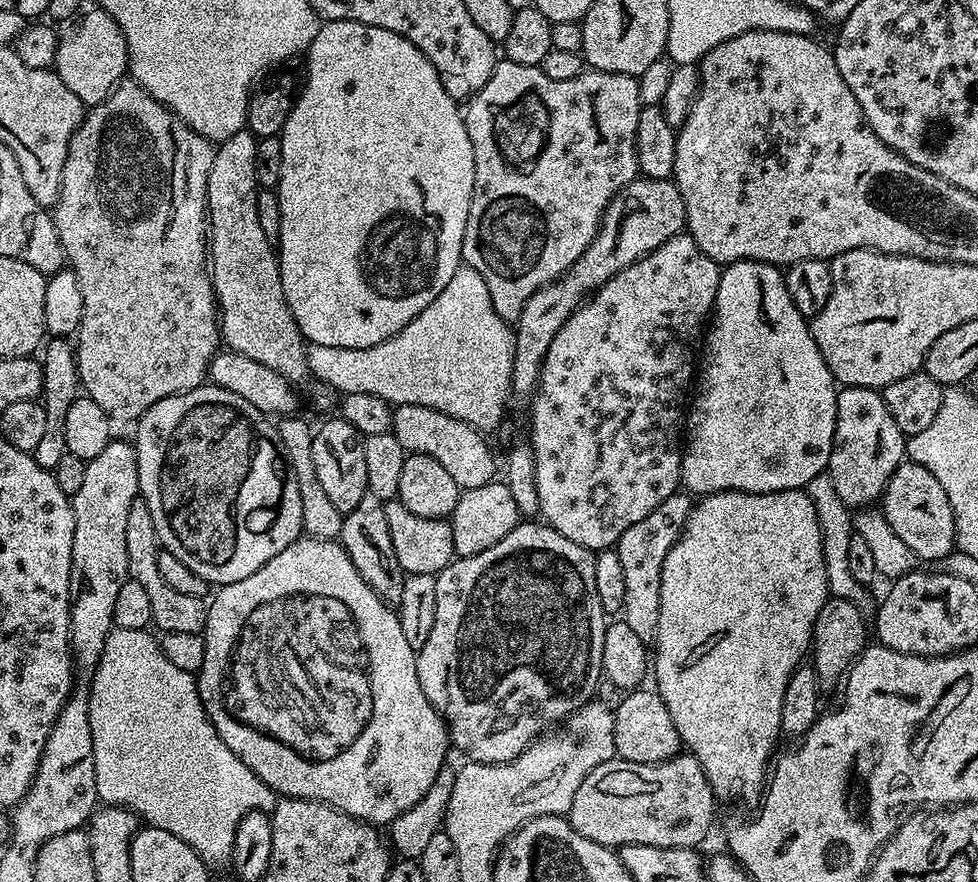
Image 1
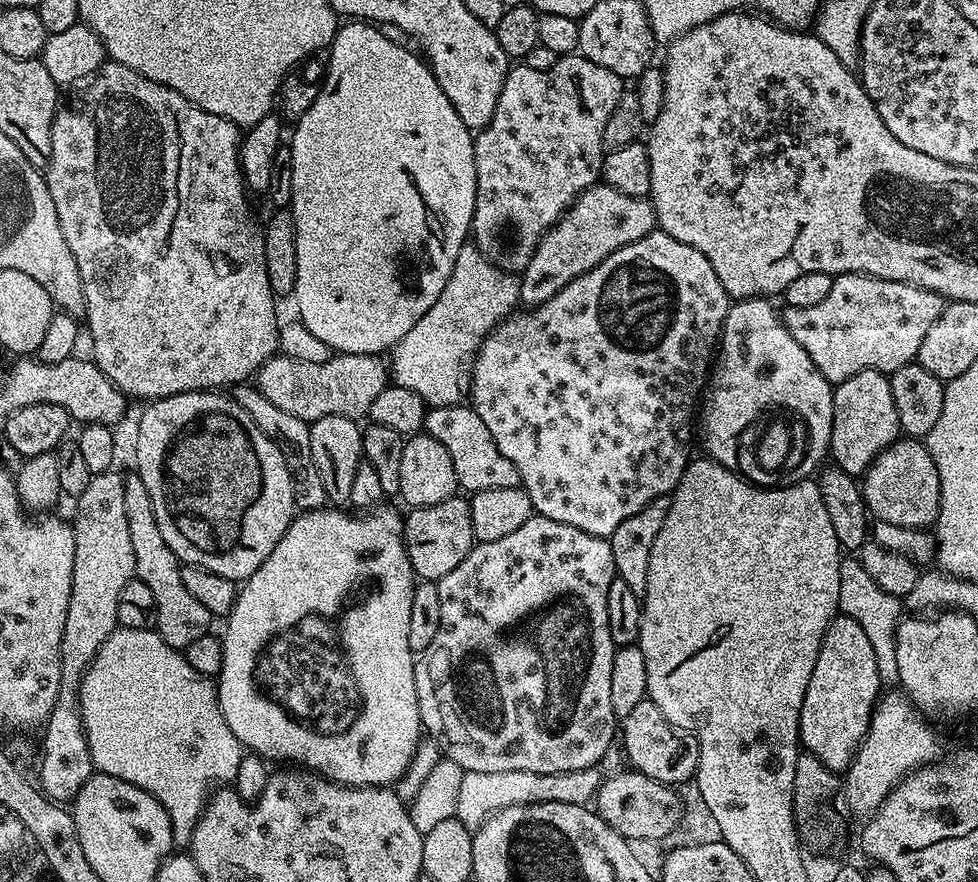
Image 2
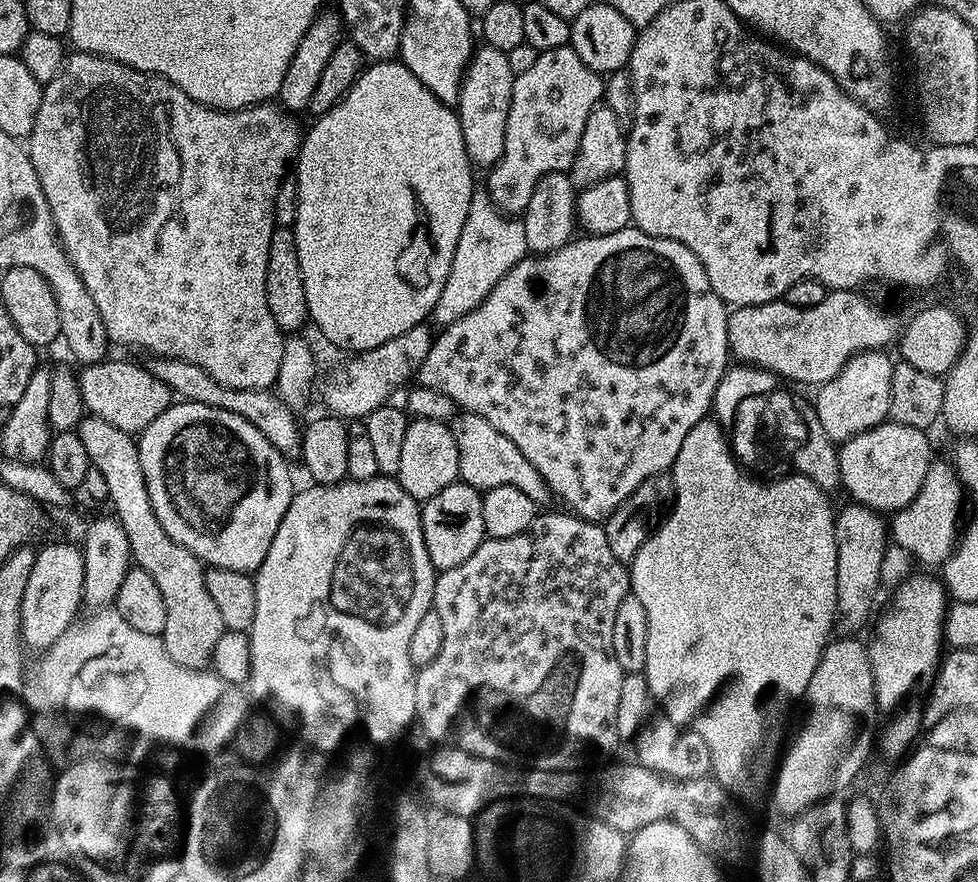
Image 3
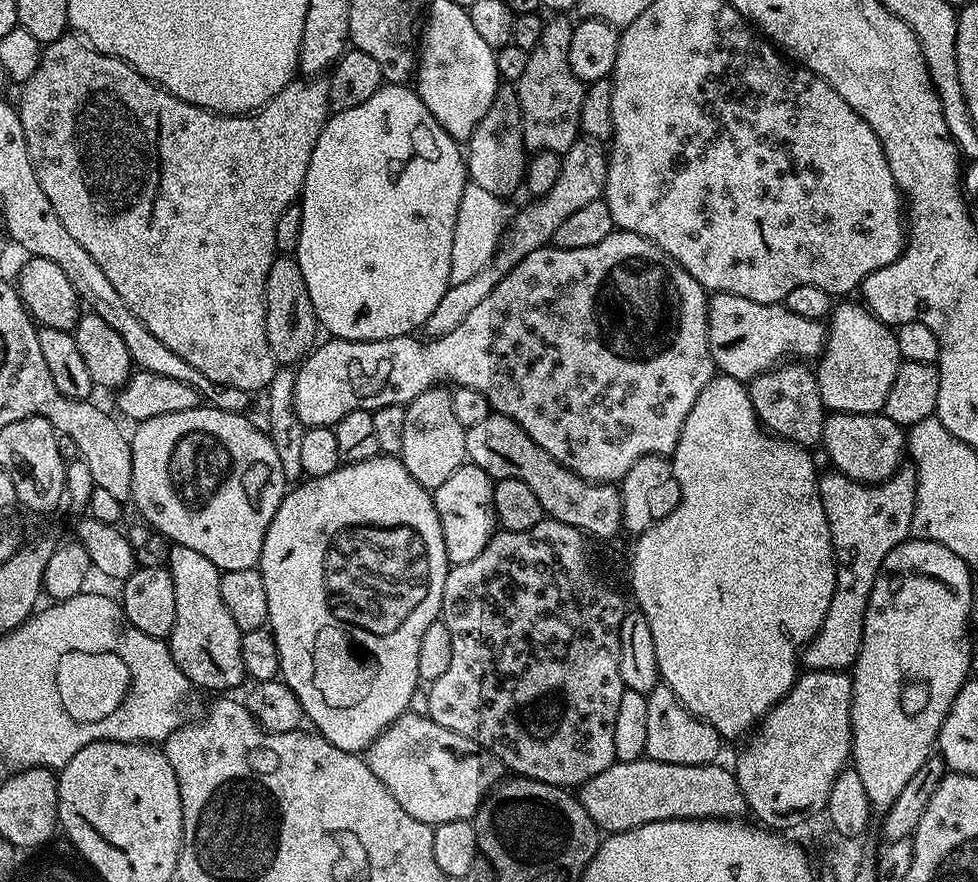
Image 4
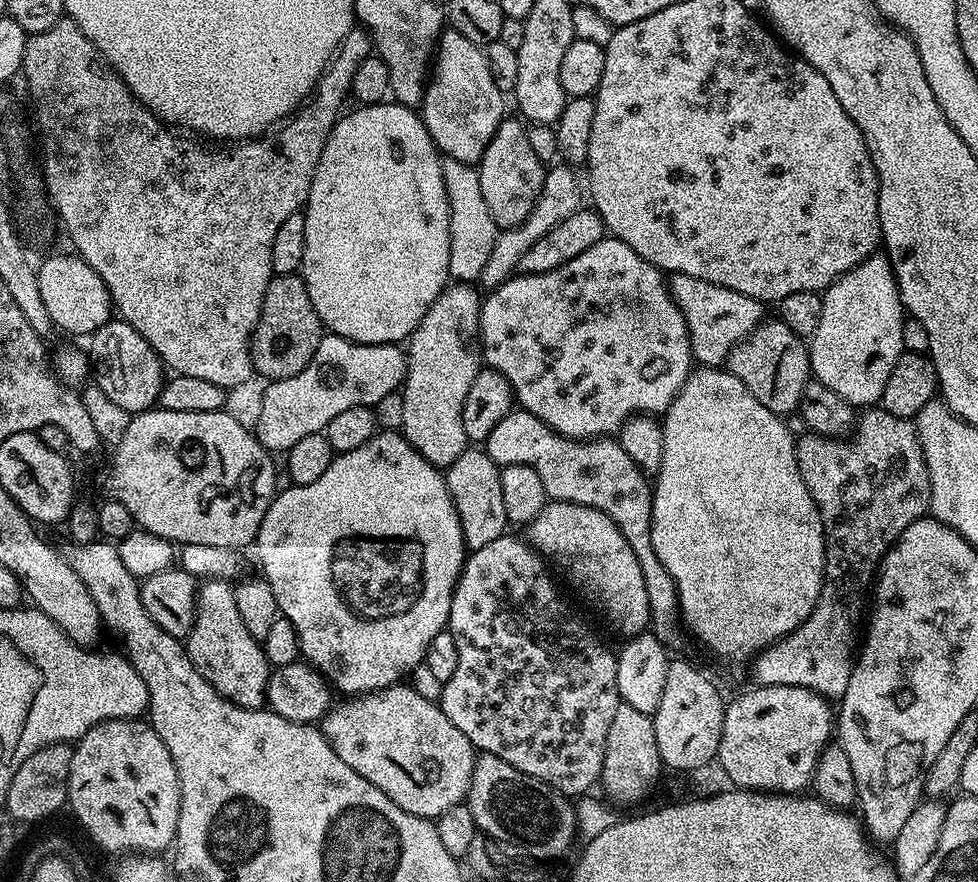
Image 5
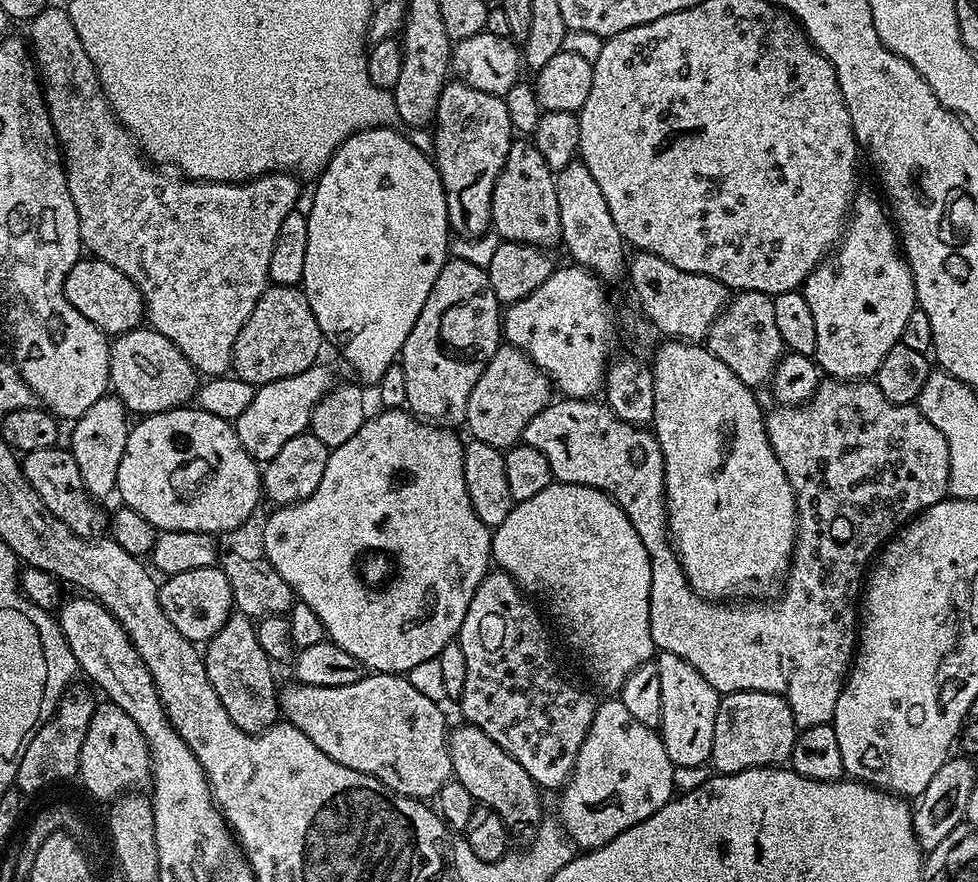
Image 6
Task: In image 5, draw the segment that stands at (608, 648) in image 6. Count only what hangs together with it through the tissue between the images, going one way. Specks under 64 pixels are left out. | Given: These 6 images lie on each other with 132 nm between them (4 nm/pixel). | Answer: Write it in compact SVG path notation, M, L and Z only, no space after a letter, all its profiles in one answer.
M554 500L542 510L542 514L538 514L538 518L534 518L532 524L527 525L526 532L528 543L568 575L569 582L621 632L621 637L636 636L649 627L650 606L646 598L646 578L642 578L642 566L638 566L638 558L634 556L634 550L630 550L630 542L626 542L622 530L618 530L618 526L603 510L594 510L569 500Z

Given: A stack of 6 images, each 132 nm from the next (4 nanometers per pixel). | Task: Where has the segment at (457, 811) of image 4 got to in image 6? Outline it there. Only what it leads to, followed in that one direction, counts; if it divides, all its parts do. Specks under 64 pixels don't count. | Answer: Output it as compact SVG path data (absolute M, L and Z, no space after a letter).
M378 672L366 674L350 686L306 686L291 682L279 689L280 711L283 719L293 724L322 754L378 778L390 790L421 802L435 797L436 792L452 776L452 763L448 749L449 725L444 725L444 712L439 703L425 698L419 690L414 690L410 682L400 674Z

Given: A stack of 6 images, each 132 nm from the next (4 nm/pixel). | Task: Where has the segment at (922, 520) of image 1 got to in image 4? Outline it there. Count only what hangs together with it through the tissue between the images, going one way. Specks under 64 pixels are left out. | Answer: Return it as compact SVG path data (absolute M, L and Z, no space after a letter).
M832 412L824 417L822 448L828 451L833 469L859 484L881 484L889 480L906 460L906 432L890 417L874 412Z

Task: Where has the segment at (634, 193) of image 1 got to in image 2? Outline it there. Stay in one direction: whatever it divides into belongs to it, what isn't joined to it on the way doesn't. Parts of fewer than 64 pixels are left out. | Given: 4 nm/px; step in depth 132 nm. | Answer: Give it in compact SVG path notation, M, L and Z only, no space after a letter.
M603 182L593 184L565 210L538 242L520 276L520 304L545 304L554 298L554 294L558 294L558 290L574 282L574 278L594 270L594 266L614 254L614 250L630 242L638 242L638 238L650 234L656 227L651 199L622 194Z

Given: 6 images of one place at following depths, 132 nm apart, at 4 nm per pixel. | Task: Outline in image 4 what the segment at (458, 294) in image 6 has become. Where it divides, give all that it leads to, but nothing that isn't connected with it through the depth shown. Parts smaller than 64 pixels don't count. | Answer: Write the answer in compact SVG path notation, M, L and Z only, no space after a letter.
M447 387L426 389L406 405L406 427L399 460L410 470L410 478L423 488L434 490L468 460L466 430L454 414L452 393Z

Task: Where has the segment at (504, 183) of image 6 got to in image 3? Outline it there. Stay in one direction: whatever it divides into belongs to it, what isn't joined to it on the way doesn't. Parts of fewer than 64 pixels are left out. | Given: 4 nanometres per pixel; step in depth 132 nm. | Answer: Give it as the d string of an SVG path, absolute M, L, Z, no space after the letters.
M484 44L472 53L468 67L463 71L459 100L454 111L460 117L462 138L466 154L473 165L481 164L484 170L502 158L502 146L506 146L506 118L510 114L510 94L514 90L516 75L510 70L508 53Z

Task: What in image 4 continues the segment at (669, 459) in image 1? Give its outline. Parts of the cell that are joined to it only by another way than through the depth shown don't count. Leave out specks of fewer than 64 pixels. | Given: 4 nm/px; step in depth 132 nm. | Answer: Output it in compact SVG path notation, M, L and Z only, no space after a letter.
M614 230L598 246L586 246L582 250L566 250L549 246L534 250L534 254L526 254L498 286L469 314L462 323L450 334L429 339L429 344L423 344L415 340L415 335L409 334L398 338L382 338L381 340L337 340L325 339L317 343L312 351L300 361L295 369L296 381L294 382L294 410L298 418L309 428L327 428L334 426L346 414L354 410L366 410L371 412L382 406L394 406L395 404L408 405L418 394L422 394L428 388L437 386L455 386L478 390L488 399L489 409L493 413L510 418L534 438L550 458L554 458L562 466L569 468L574 474L578 474L583 480L593 484L616 484L624 479L626 470L638 462L638 458L647 456L671 457L672 451L678 446L678 438L682 434L682 422L686 422L686 414L694 402L698 402L698 394L706 390L706 386L717 375L716 363L710 354L710 338L708 337L708 301L709 293L697 280L690 278L674 258L670 258L654 242L642 238L638 234L630 234Z

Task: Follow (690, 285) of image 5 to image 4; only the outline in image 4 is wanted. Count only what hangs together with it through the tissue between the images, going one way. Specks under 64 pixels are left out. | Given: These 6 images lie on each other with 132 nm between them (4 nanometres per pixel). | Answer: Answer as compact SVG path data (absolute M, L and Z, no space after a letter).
M725 292L711 293L708 301L708 337L717 373L745 382L764 372L771 372L789 358L815 361L826 347L826 328L821 321L801 318L783 302L750 302L750 298L738 298L738 294Z

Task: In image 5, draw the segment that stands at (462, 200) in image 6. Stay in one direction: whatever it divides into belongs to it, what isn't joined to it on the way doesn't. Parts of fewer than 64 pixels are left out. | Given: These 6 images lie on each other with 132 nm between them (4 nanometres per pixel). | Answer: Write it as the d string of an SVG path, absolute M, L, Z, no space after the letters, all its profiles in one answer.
M448 28L437 41L432 66L433 80L425 87L420 107L427 132L443 155L467 164L479 163L506 114L506 98L493 78L491 61L479 45Z

